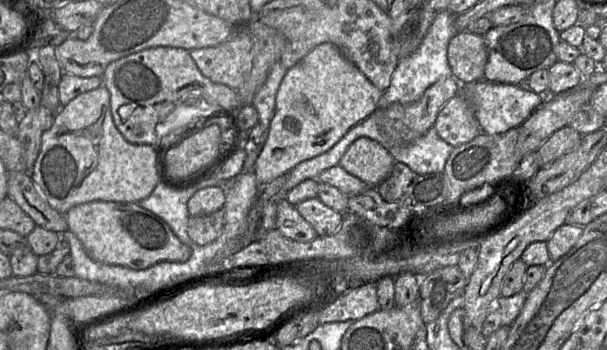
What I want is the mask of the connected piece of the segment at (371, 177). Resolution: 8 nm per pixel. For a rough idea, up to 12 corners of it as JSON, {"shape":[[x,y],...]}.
{"shape":[[360,137],[339,165],[370,187],[391,173],[384,146]]}

